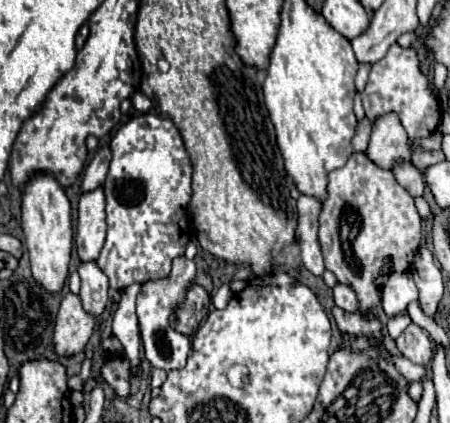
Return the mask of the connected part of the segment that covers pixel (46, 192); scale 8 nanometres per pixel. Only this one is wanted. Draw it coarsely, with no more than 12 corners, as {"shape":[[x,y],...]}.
{"shape":[[52,175],[22,193],[34,281],[58,295],[68,279],[70,201]]}

